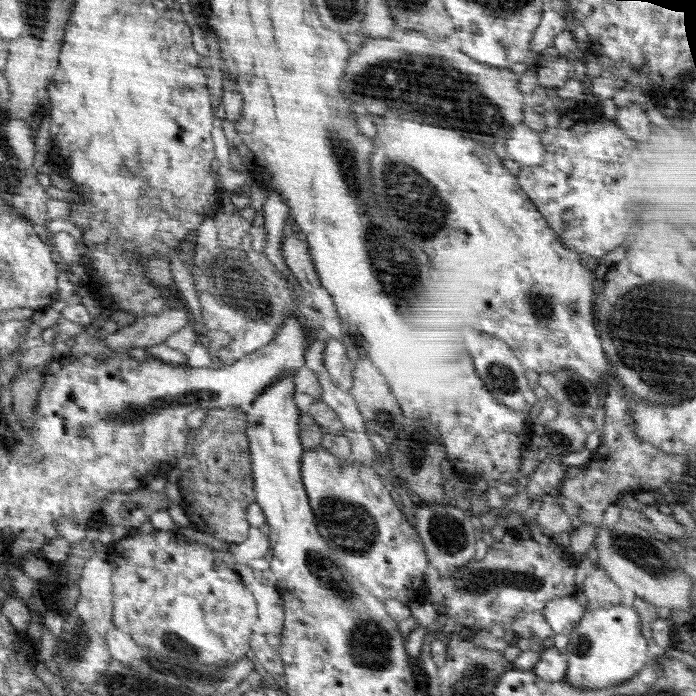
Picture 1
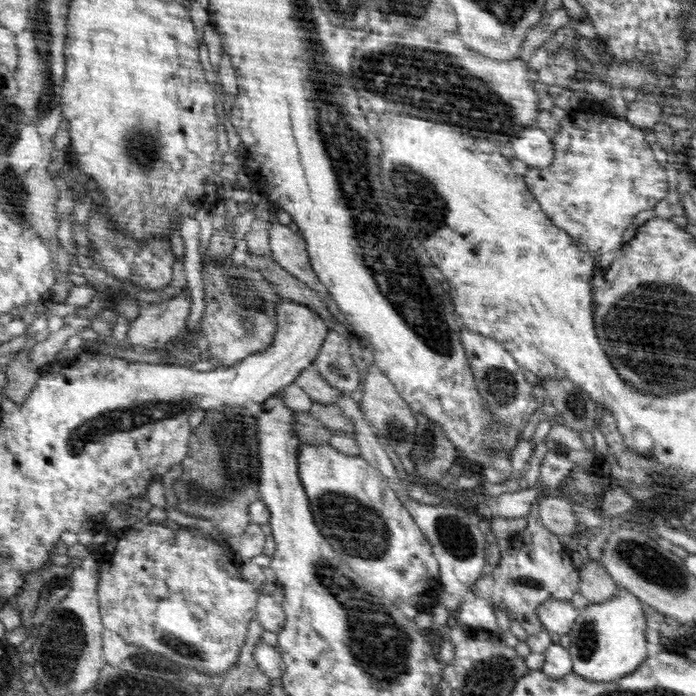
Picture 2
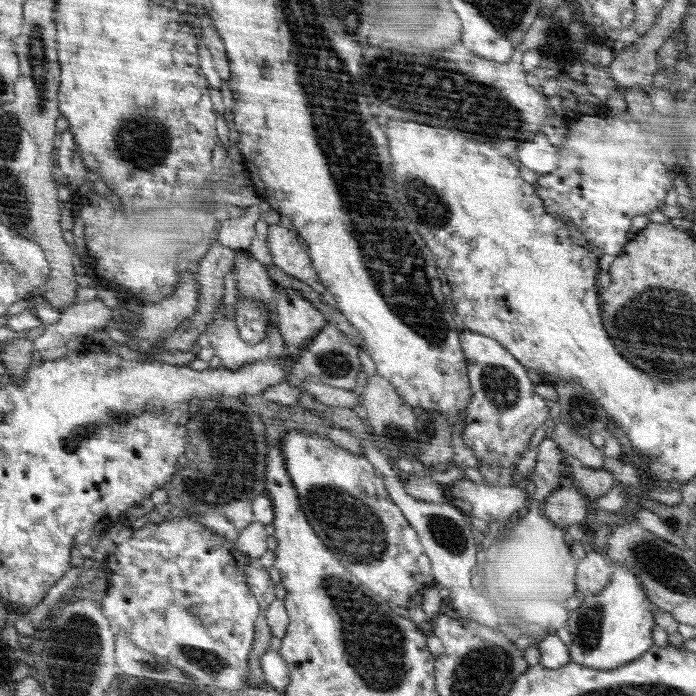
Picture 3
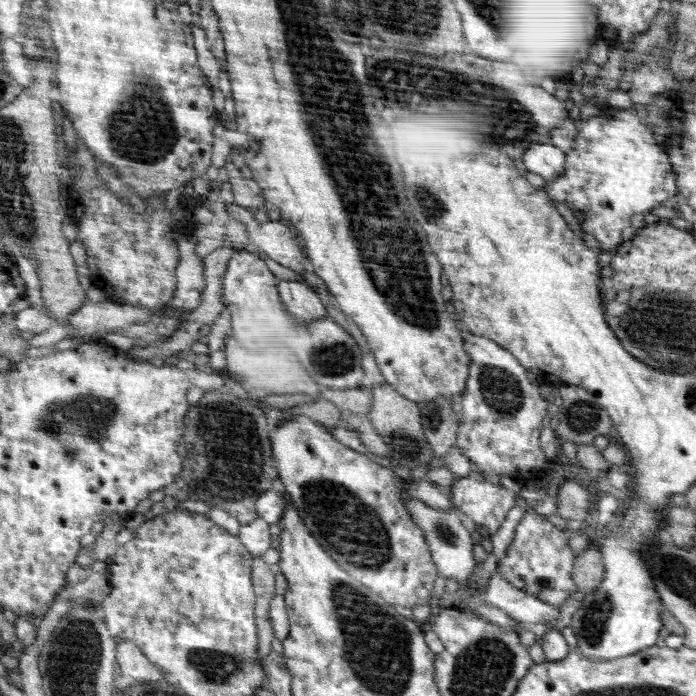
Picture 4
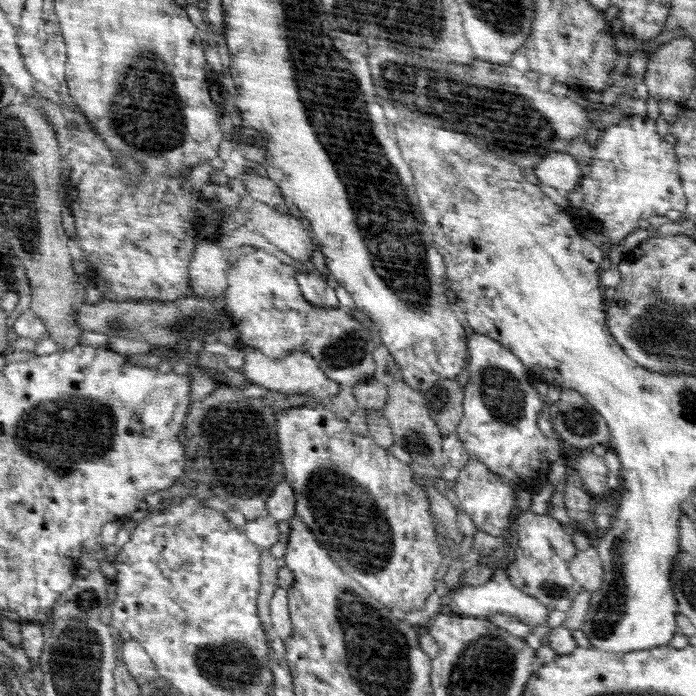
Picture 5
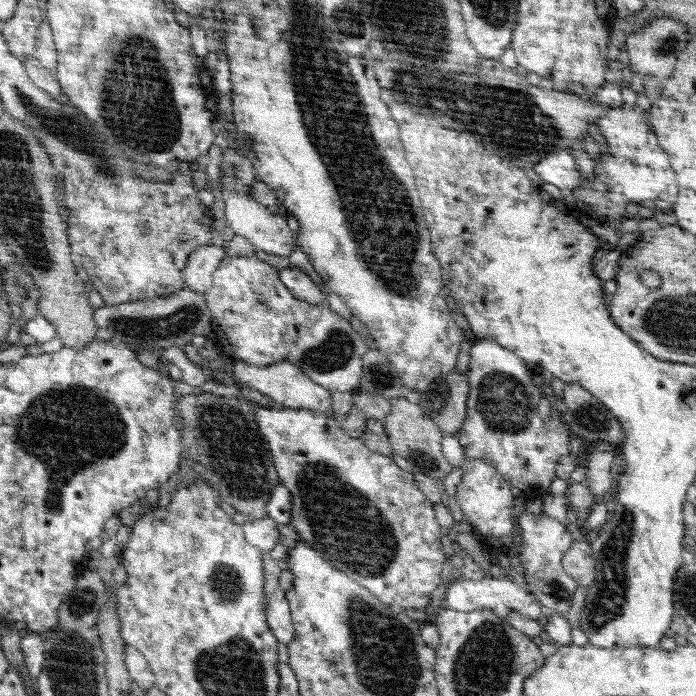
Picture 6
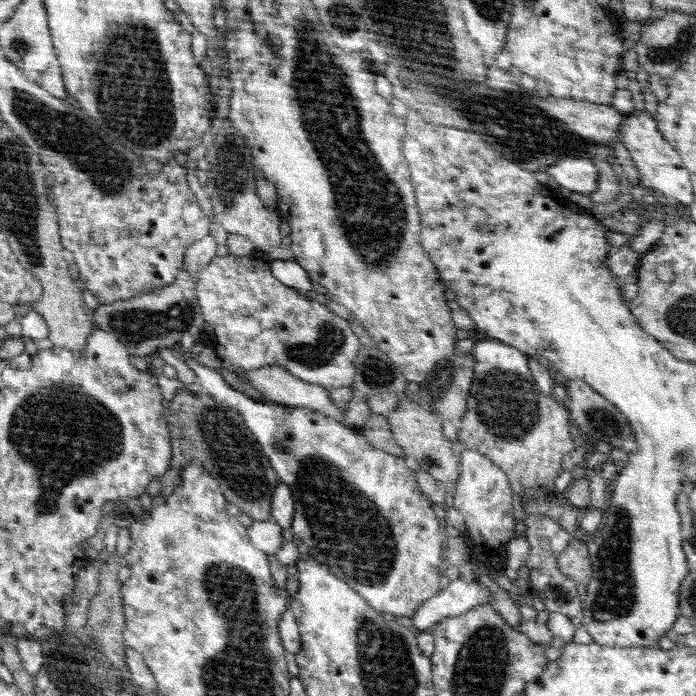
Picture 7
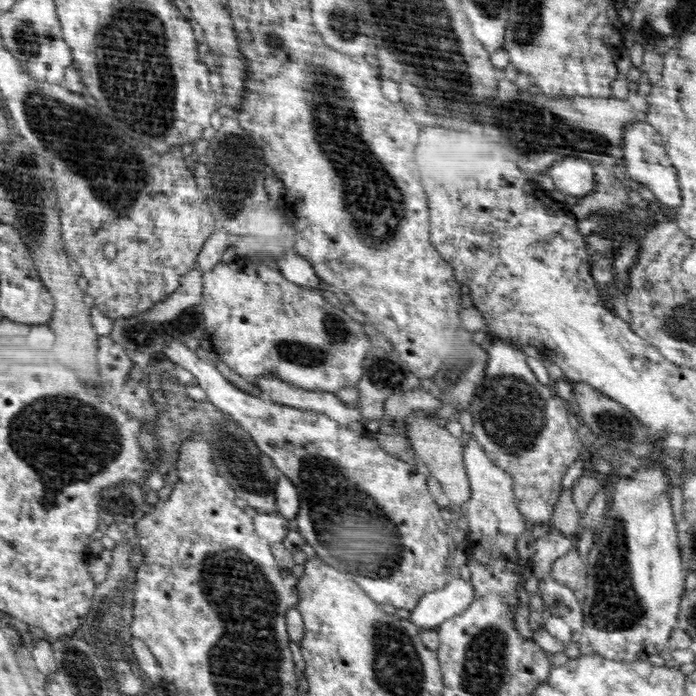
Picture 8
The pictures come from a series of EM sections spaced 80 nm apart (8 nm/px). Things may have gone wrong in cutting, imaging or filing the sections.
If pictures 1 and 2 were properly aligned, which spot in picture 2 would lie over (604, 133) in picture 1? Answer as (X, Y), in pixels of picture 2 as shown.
(608, 132)

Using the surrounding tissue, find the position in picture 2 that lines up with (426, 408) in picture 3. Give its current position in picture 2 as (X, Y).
(431, 411)

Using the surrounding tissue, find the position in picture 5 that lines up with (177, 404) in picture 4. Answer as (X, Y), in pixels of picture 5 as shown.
(180, 407)

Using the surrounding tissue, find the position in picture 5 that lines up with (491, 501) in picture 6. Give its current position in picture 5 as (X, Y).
(490, 499)

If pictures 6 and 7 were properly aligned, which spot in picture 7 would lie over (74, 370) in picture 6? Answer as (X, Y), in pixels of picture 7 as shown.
(68, 368)

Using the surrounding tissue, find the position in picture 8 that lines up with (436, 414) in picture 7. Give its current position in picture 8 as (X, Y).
(444, 419)

